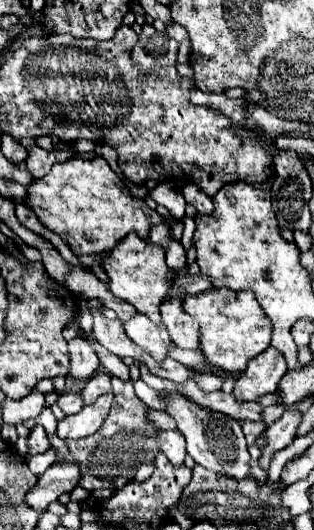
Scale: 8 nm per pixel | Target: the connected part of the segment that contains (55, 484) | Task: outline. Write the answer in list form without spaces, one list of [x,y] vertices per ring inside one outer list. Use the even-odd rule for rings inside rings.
[[[58,462],[40,476],[38,484],[26,494],[26,502],[34,510],[46,510],[46,506],[62,494],[70,494],[78,486],[80,478],[78,462]]]

